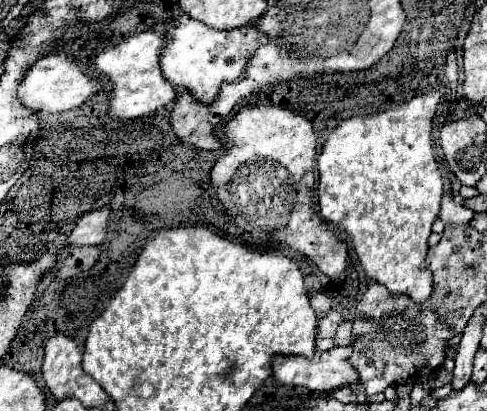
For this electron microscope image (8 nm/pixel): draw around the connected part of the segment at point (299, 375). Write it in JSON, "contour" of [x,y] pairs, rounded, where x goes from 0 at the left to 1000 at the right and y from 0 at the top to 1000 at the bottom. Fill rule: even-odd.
{"contour":[[[694,842],[674,856],[649,852],[645,871],[624,871],[624,866],[567,866],[559,881],[563,895],[563,920],[571,934],[591,934],[591,939],[624,939],[641,954],[686,954],[690,944],[735,934],[735,905],[723,895],[715,871],[723,866],[723,842]]]}

